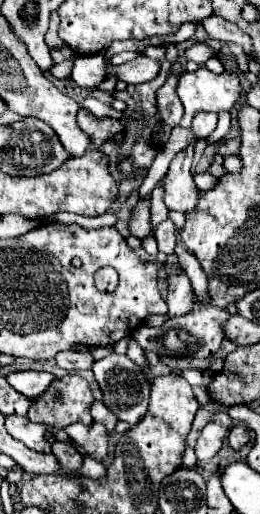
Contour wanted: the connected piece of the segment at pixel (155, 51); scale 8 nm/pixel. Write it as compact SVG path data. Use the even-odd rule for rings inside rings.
M147 45L143 53L145 53L147 57L151 57L151 59L157 59L157 61L161 63L161 71L169 71L169 67L167 67L167 59L165 59L165 51L163 51L161 47L155 47L155 45Z

